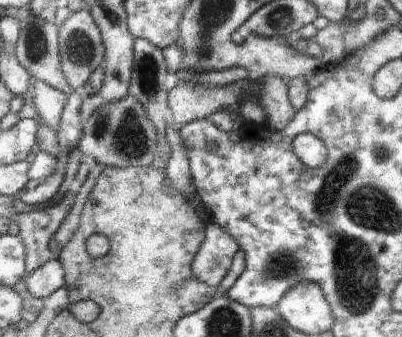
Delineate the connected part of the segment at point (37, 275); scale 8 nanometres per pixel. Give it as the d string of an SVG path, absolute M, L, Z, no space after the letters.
M59 259L47 261L27 275L25 285L31 295L45 299L65 286L65 273Z

